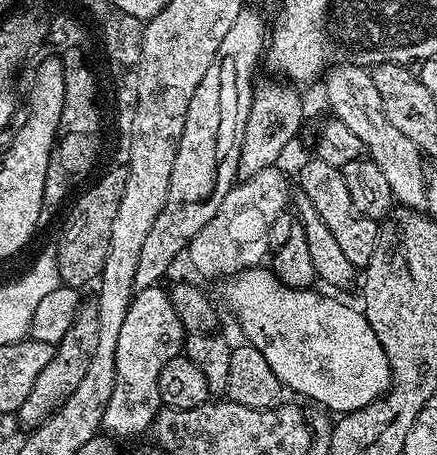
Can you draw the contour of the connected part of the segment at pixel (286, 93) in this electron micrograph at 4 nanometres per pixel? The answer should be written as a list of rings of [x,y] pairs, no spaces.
[[[259,78],[254,84],[252,107],[241,142],[240,161],[237,162],[237,180],[254,177],[268,167],[275,166],[286,147],[299,133],[304,117],[304,105],[297,91],[283,80]]]

